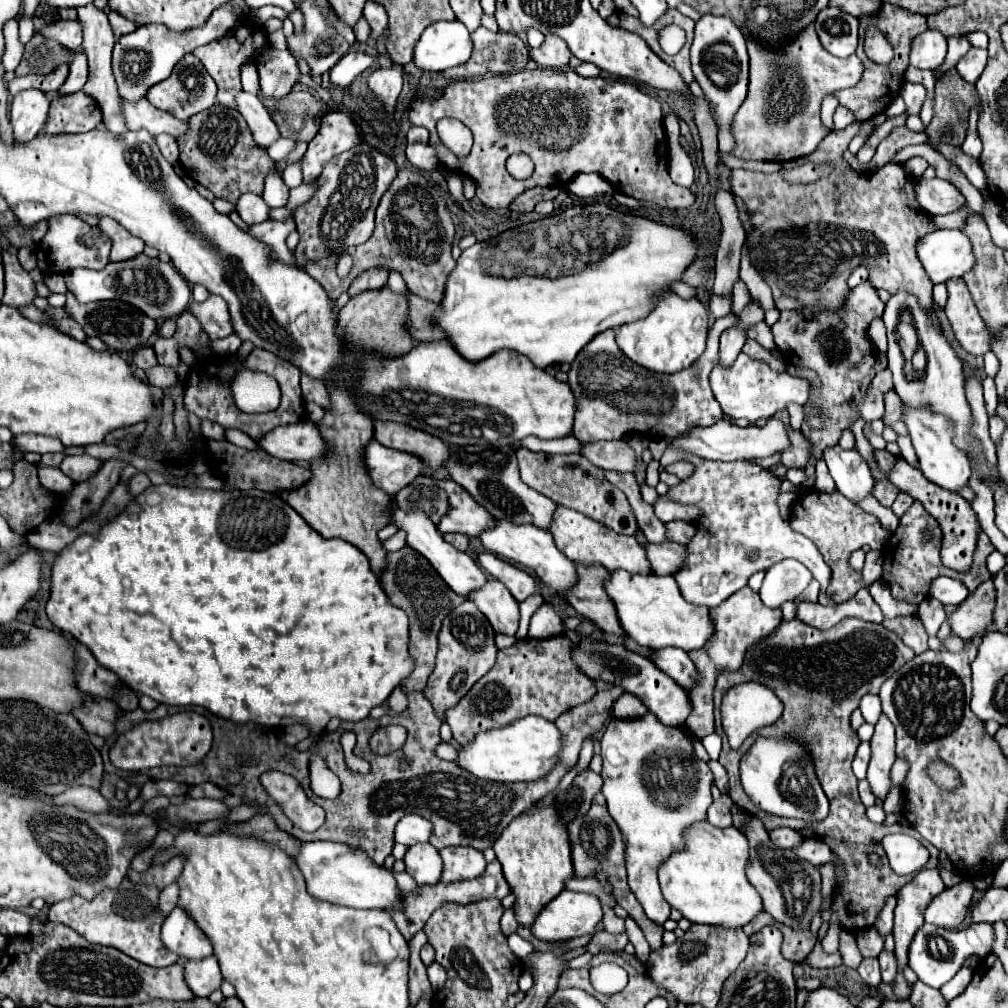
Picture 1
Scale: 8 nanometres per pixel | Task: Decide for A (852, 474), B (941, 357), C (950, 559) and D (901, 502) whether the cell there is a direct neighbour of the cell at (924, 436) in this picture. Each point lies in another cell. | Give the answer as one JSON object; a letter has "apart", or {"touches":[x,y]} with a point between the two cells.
{"A":"apart","B":{"touches":[945,416]},"C":{"touches":[934,482]},"D":"apart"}

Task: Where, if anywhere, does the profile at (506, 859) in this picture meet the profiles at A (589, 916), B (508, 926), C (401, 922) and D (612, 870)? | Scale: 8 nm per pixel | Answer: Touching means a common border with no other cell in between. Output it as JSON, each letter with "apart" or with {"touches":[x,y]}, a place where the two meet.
{"A":{"touches":[544,905]},"B":{"touches":[515,915]},"C":{"touches":[504,874]},"D":{"touches":[570,850]}}

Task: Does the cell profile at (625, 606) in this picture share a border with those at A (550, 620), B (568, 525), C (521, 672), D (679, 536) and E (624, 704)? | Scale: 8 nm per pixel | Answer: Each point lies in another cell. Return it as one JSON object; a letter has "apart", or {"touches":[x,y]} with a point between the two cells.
{"A":"apart","B":{"touches":[629,571]},"C":"apart","D":"apart","E":"apart"}

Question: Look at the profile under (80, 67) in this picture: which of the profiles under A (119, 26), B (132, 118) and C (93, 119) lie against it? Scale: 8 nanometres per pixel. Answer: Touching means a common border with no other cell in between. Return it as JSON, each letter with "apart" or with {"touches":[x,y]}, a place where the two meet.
{"A":"apart","B":"apart","C":{"touches":[67,94]}}

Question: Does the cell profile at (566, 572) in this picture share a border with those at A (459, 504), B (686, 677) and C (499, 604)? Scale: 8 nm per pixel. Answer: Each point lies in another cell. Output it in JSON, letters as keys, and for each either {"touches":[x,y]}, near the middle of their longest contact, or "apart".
{"A":{"touches":[485,529]},"B":"apart","C":"apart"}

